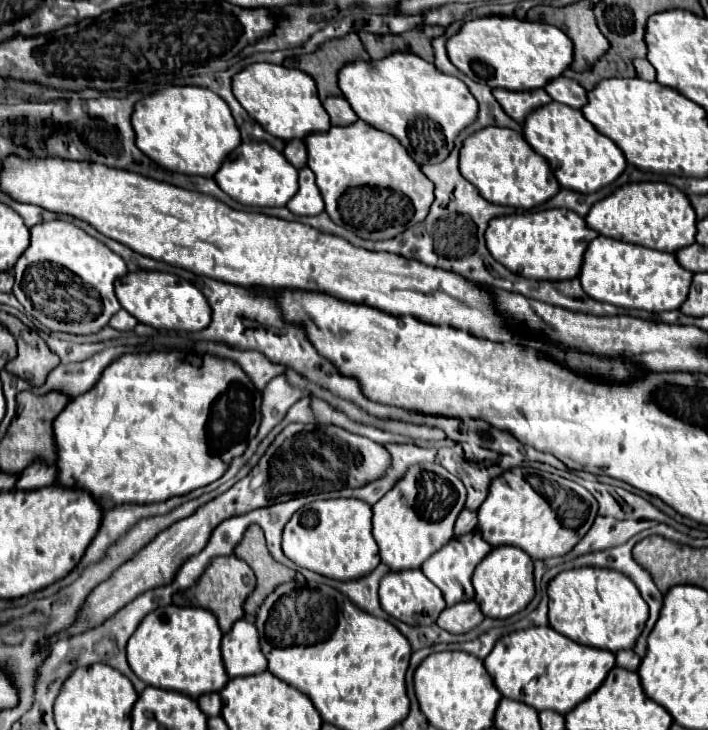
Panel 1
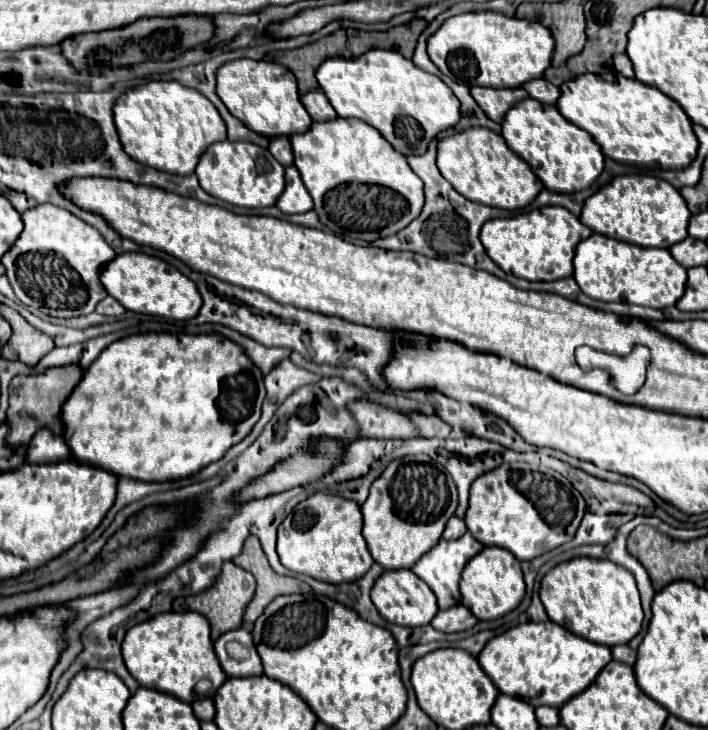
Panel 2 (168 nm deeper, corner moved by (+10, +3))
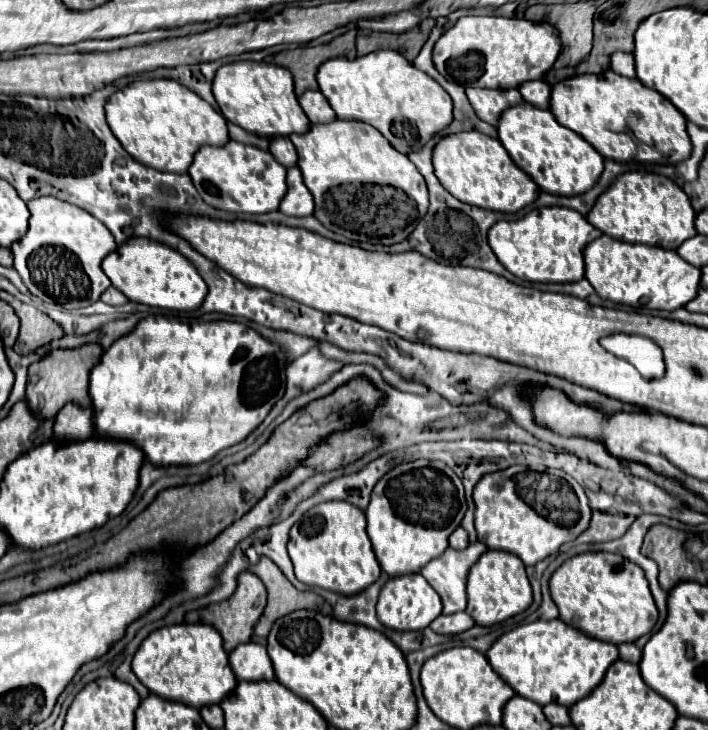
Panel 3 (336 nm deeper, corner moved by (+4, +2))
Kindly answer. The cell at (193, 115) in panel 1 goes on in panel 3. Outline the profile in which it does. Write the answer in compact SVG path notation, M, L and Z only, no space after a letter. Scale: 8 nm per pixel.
M139 79L125 85L107 99L105 119L123 149L135 161L157 171L187 173L199 147L229 141L223 115L173 79Z

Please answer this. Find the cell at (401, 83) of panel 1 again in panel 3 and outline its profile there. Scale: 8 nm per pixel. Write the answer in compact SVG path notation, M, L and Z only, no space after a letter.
M373 51L353 61L345 57L329 59L319 65L317 83L339 119L357 119L373 125L405 155L419 151L453 119L453 103L447 91L397 51Z

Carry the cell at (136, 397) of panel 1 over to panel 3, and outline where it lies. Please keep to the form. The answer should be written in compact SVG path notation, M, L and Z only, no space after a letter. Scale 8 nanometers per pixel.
M149 315L149 317L141 319L131 333L119 337L103 353L101 361L91 371L89 395L93 399L95 431L109 437L109 439L125 439L125 441L135 443L139 449L143 449L147 461L151 461L155 465L197 465L197 463L209 461L221 449L227 449L231 445L241 443L253 429L257 429L263 423L263 419L267 417L271 407L283 397L283 389L285 389L283 369L285 367L287 367L287 353L283 353L283 349L279 349L279 345L265 339L261 333L257 333L255 329L251 329L245 323L237 323L237 321L197 321L197 323L189 325L189 323L183 323L183 321L177 321L177 319L167 319L163 315L157 315L157 317Z

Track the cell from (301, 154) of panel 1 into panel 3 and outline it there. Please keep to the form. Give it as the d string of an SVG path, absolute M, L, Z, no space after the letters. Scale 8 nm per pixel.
M273 137L269 141L269 151L283 167L293 167L297 161L297 153L295 153L295 147L291 145L289 137Z

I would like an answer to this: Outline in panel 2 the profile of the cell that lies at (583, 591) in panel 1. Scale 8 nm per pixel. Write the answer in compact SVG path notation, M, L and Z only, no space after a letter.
M573 558L561 562L543 576L539 596L549 620L585 640L617 646L627 644L641 630L643 610L635 578L629 570L613 564L611 560Z

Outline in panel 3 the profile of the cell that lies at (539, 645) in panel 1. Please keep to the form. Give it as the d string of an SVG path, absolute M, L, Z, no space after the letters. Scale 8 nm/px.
M553 619L553 621L533 621L521 627L515 627L513 631L501 635L495 645L487 651L487 659L491 663L491 667L515 689L517 695L521 697L529 697L531 701L539 703L539 705L547 705L547 703L559 703L565 707L571 707L575 701L587 697L603 679L607 667L619 657L619 651L613 643L605 643L593 637L587 637L585 633L565 625L561 619Z

